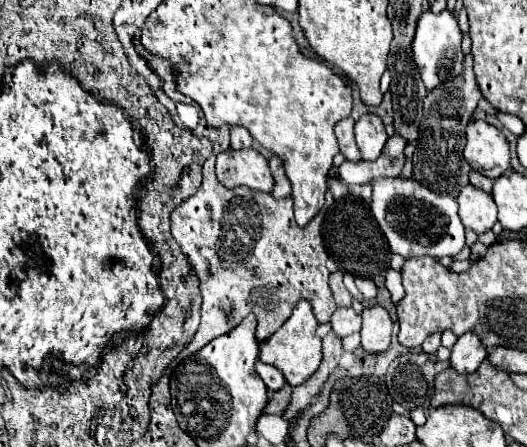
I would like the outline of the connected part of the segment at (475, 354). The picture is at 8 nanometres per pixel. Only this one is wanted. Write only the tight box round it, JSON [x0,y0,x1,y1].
[451,332,487,374]

